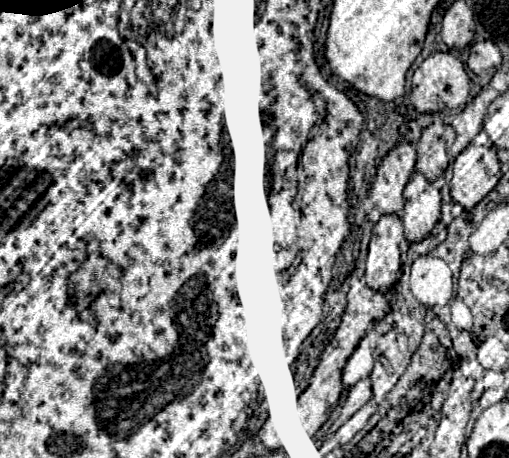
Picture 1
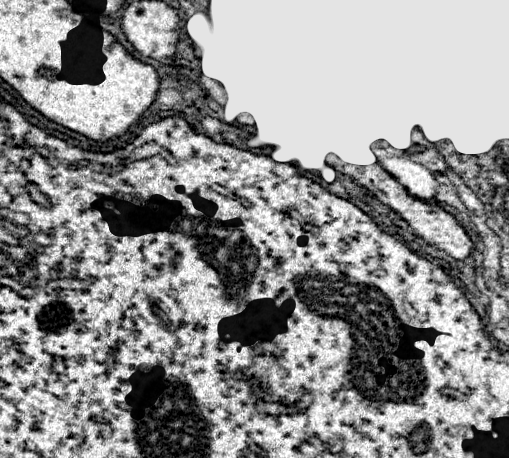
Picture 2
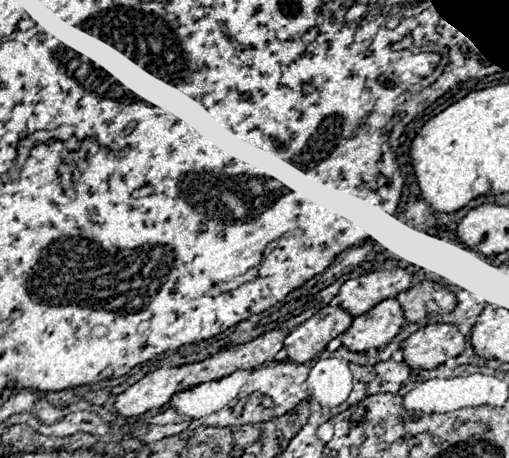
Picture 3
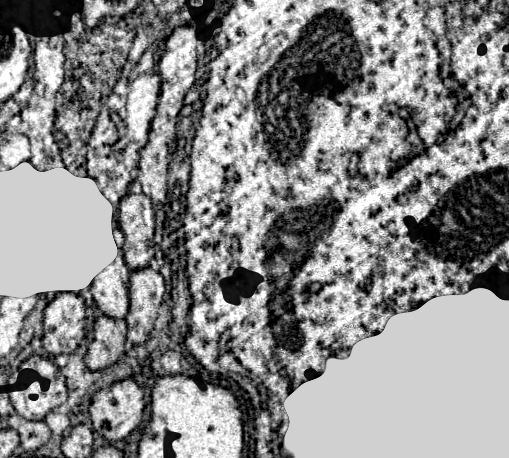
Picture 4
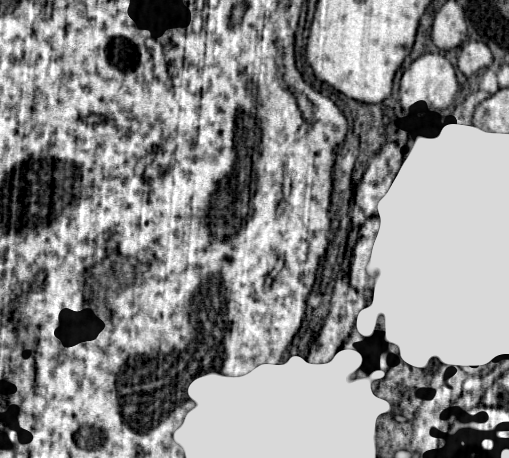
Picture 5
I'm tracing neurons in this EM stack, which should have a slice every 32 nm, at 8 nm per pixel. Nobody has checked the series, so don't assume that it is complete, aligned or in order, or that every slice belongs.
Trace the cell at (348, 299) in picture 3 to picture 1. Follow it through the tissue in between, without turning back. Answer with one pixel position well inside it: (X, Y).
(394, 173)

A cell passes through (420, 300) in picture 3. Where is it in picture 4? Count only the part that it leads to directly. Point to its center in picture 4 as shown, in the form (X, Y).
(107, 336)

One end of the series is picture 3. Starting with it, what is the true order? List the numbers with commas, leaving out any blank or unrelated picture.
3, 4, 2, 5, 1

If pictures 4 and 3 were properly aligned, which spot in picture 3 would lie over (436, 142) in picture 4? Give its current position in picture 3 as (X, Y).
(76, 135)

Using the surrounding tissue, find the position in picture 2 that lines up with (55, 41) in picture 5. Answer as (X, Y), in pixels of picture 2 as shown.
(26, 381)

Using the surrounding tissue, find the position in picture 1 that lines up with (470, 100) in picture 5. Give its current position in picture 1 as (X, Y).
(480, 98)

